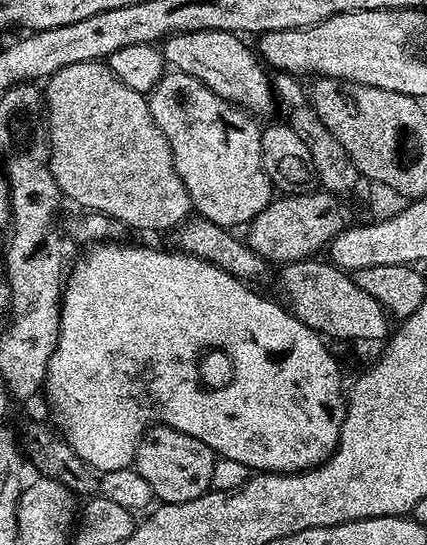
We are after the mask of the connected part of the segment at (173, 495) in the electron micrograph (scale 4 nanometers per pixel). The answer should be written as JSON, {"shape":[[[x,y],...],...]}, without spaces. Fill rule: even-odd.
{"shape":[[[150,426],[137,446],[137,475],[153,490],[154,497],[161,503],[186,503],[205,495],[213,486],[215,465],[213,450],[203,445],[199,437],[179,433],[170,427]]]}

